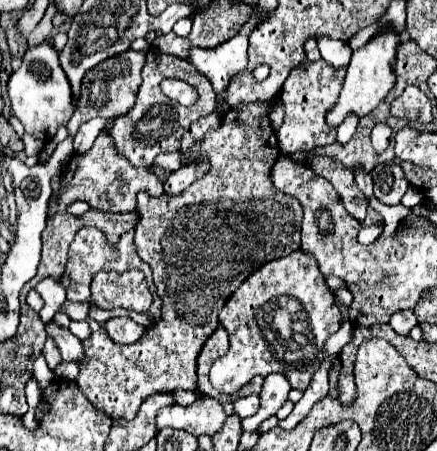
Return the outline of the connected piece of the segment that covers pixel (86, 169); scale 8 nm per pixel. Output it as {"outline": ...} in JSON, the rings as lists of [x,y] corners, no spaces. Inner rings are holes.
{"outline":[[[102,131],[92,149],[80,155],[72,155],[68,165],[60,173],[60,191],[56,195],[60,209],[66,209],[74,201],[86,201],[92,209],[104,213],[128,213],[136,209],[136,195],[146,191],[150,195],[162,195],[164,185],[150,169],[136,169],[130,161],[114,151],[108,131]]]}

